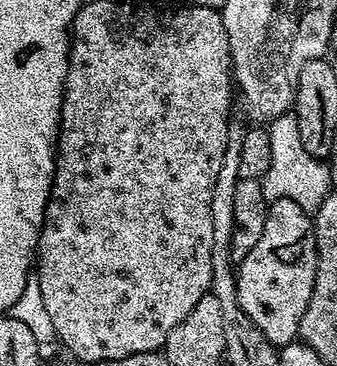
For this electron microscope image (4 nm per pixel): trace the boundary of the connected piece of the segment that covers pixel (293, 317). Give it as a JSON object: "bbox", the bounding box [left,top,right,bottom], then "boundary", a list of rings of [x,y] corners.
{"bbox":[235,198,317,348],"boundary":[[[276,198],[268,205],[261,240],[253,244],[253,252],[238,263],[235,275],[239,307],[261,328],[276,348],[288,346],[299,338],[299,325],[309,296],[313,296],[313,280],[317,272],[315,224],[312,215],[293,204],[293,200]]]}

